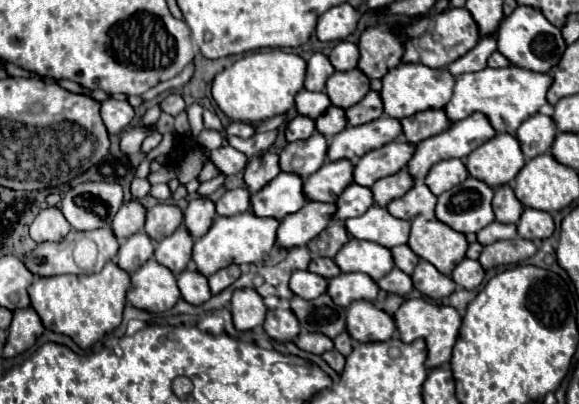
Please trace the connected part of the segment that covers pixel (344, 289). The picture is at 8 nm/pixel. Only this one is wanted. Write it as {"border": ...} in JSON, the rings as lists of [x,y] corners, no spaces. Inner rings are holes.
{"border":[[[340,273],[328,281],[328,295],[342,307],[348,307],[358,299],[374,301],[378,291],[376,281],[366,273]]]}

